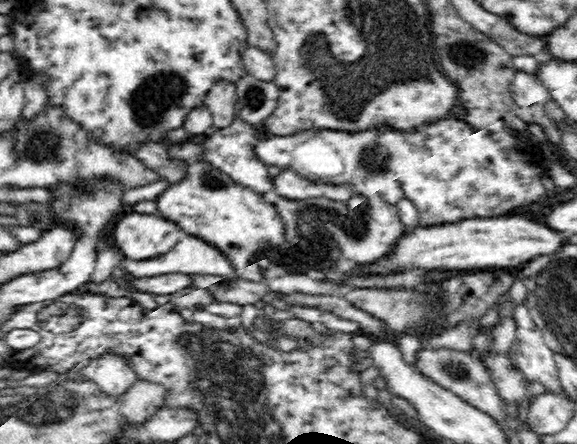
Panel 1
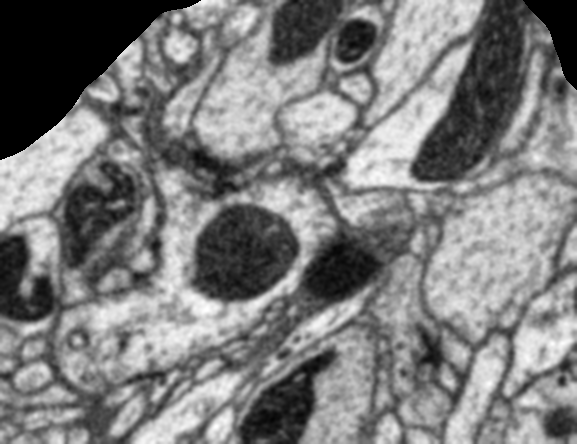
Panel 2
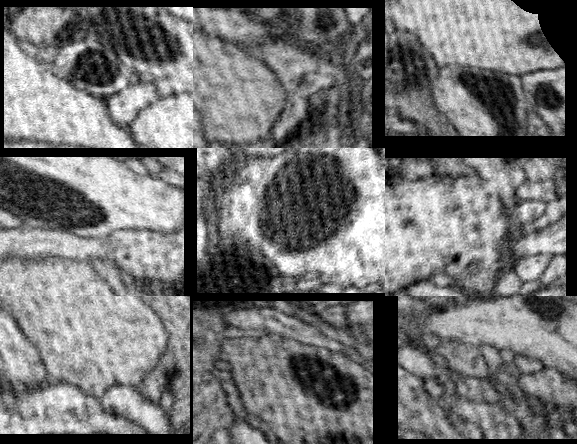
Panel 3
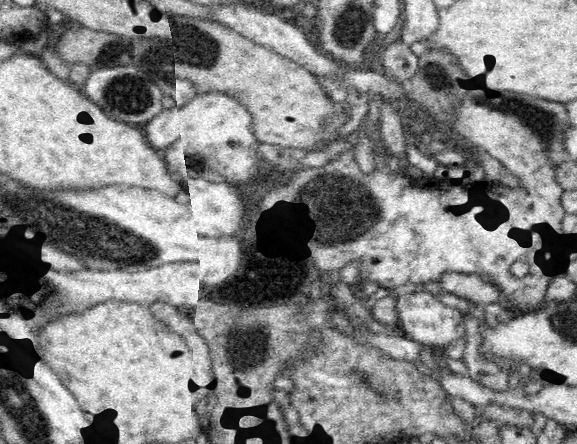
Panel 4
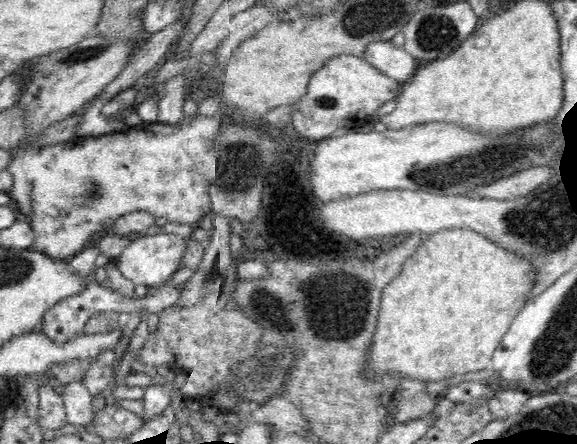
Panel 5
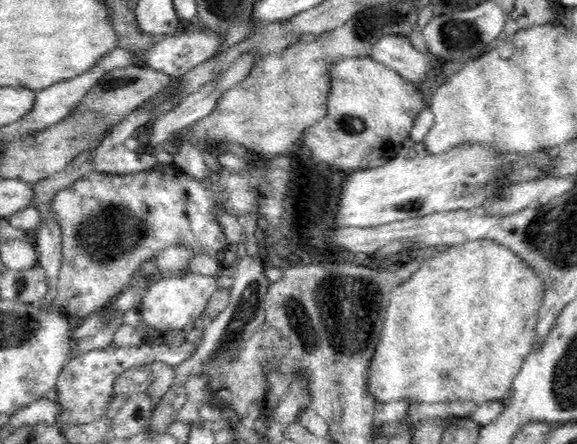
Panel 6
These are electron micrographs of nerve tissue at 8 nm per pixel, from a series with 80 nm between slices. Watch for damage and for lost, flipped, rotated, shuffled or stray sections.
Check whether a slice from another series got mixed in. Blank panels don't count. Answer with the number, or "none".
1

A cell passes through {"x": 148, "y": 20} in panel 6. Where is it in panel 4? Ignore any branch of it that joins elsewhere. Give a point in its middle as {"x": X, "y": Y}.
{"x": 422, "y": 20}

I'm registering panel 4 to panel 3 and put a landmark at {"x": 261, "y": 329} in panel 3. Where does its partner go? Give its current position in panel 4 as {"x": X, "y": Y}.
{"x": 312, "y": 330}

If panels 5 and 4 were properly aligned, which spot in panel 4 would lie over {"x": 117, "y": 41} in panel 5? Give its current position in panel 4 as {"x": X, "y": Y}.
{"x": 451, "y": 92}

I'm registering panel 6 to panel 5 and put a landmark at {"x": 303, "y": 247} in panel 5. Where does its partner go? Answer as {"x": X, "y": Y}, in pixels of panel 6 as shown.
{"x": 327, "y": 258}

